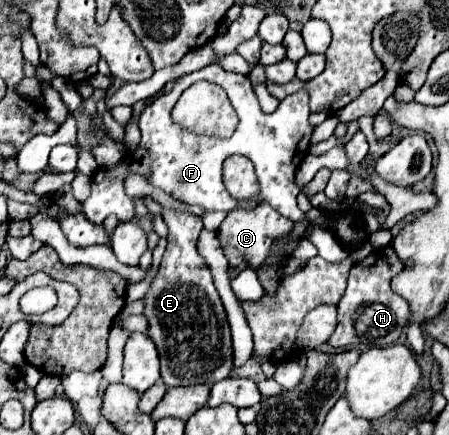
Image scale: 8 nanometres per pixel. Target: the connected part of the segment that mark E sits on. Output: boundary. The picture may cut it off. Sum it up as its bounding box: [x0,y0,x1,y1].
[143,210,233,388]

